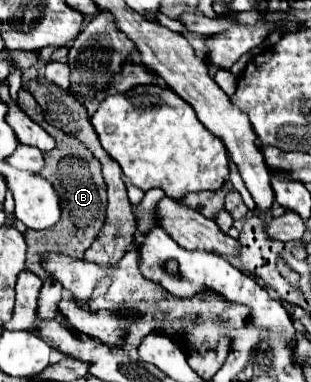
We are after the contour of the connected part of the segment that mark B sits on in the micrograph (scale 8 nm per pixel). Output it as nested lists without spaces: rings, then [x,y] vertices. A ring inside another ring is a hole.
[[[19,89],[19,99],[17,99],[19,107],[35,121],[39,123],[53,139],[55,139],[55,149],[51,149],[49,153],[45,153],[45,167],[57,171],[57,175],[45,175],[45,179],[49,179],[53,183],[53,189],[59,193],[59,197],[63,199],[63,211],[65,215],[61,215],[59,223],[45,229],[45,231],[29,231],[23,233],[25,243],[27,243],[27,261],[31,265],[31,259],[35,259],[35,265],[43,265],[43,255],[47,253],[59,253],[59,255],[69,255],[75,259],[83,259],[83,253],[89,249],[91,241],[95,241],[95,237],[99,235],[103,223],[105,223],[105,209],[107,209],[107,185],[103,181],[99,163],[95,161],[95,157],[89,153],[89,149],[85,145],[81,145],[81,141],[77,141],[75,137],[63,133],[61,129],[49,125],[41,113],[41,107],[37,105],[37,101],[31,97],[29,91]],[[63,161],[73,161],[75,165],[75,177],[63,177]]]

